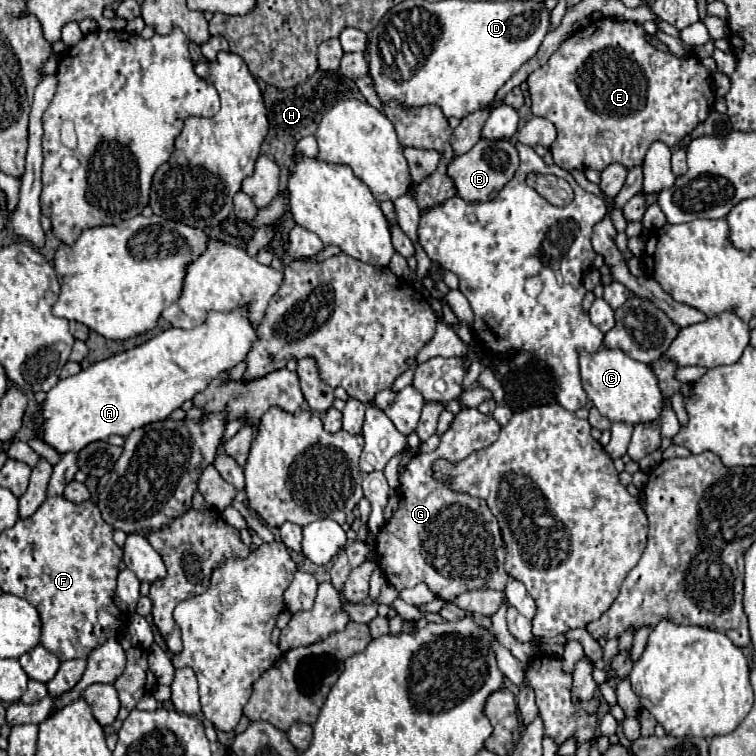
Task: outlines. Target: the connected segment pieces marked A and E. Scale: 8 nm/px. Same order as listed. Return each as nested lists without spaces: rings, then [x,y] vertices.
[[[247,306],[229,312],[209,312],[207,320],[191,330],[163,330],[137,348],[59,380],[47,392],[43,404],[45,424],[41,438],[59,454],[79,452],[91,442],[107,440],[111,434],[125,438],[139,426],[165,420],[183,402],[203,392],[219,374],[245,362],[257,338],[257,328],[249,318]]]
[[[601,18],[583,30],[575,30],[545,66],[529,74],[527,84],[533,116],[547,118],[557,128],[557,140],[551,144],[551,154],[555,164],[565,170],[605,170],[613,162],[627,168],[639,166],[655,140],[673,148],[707,118],[713,108],[711,104],[715,102],[711,74],[695,56],[675,58],[669,52],[659,52],[645,40],[645,32],[639,24],[613,18]]]

